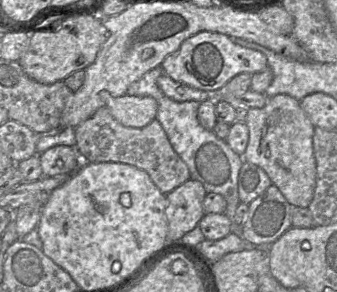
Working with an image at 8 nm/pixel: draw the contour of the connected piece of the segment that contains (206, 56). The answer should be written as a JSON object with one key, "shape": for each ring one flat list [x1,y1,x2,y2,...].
{"shape":[[202,31,183,41,177,51,163,60,161,67,165,74,177,82,214,92,240,73,255,74,265,70,268,61,260,51,238,45,225,34]]}

